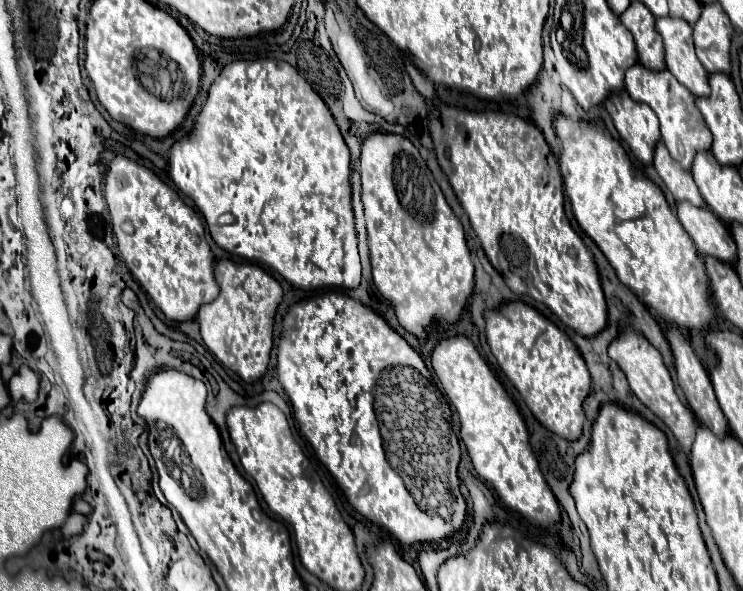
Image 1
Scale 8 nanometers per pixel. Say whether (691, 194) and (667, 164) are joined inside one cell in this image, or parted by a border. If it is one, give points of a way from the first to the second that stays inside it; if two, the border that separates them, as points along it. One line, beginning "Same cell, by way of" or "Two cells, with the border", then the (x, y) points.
Same cell, by way of (683, 177)

